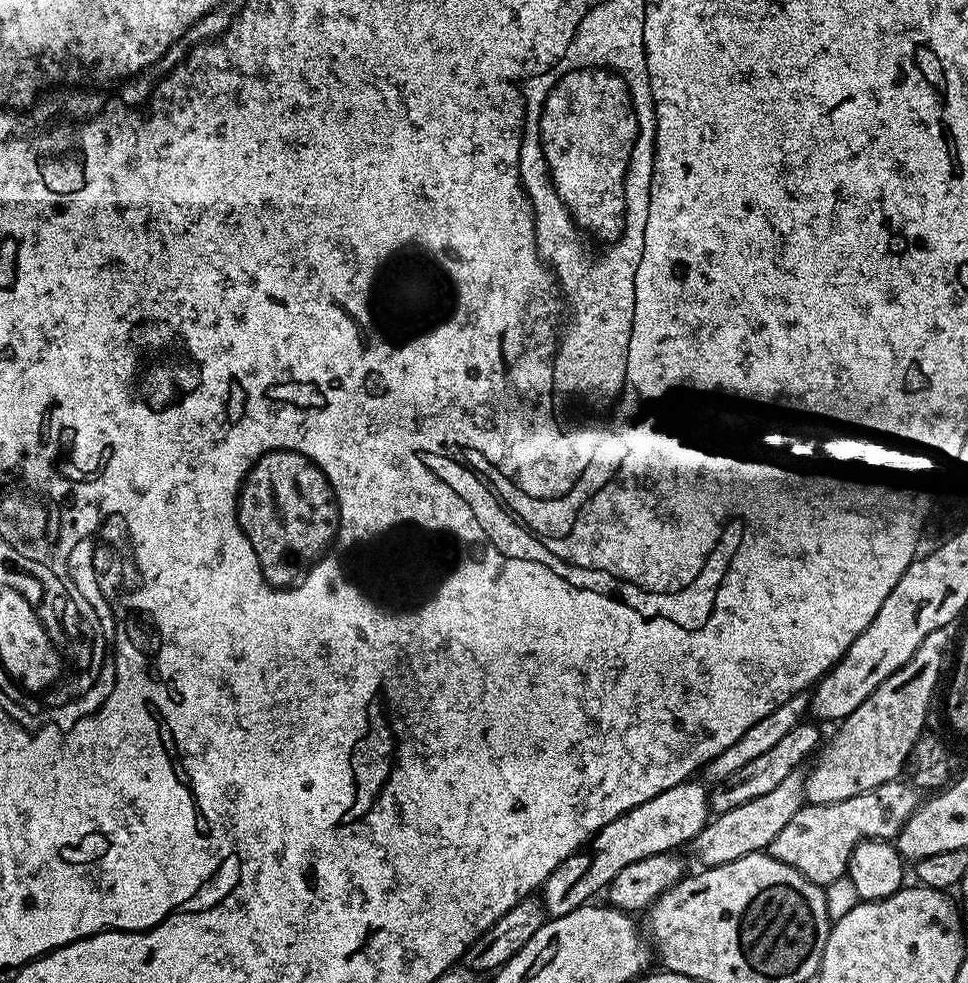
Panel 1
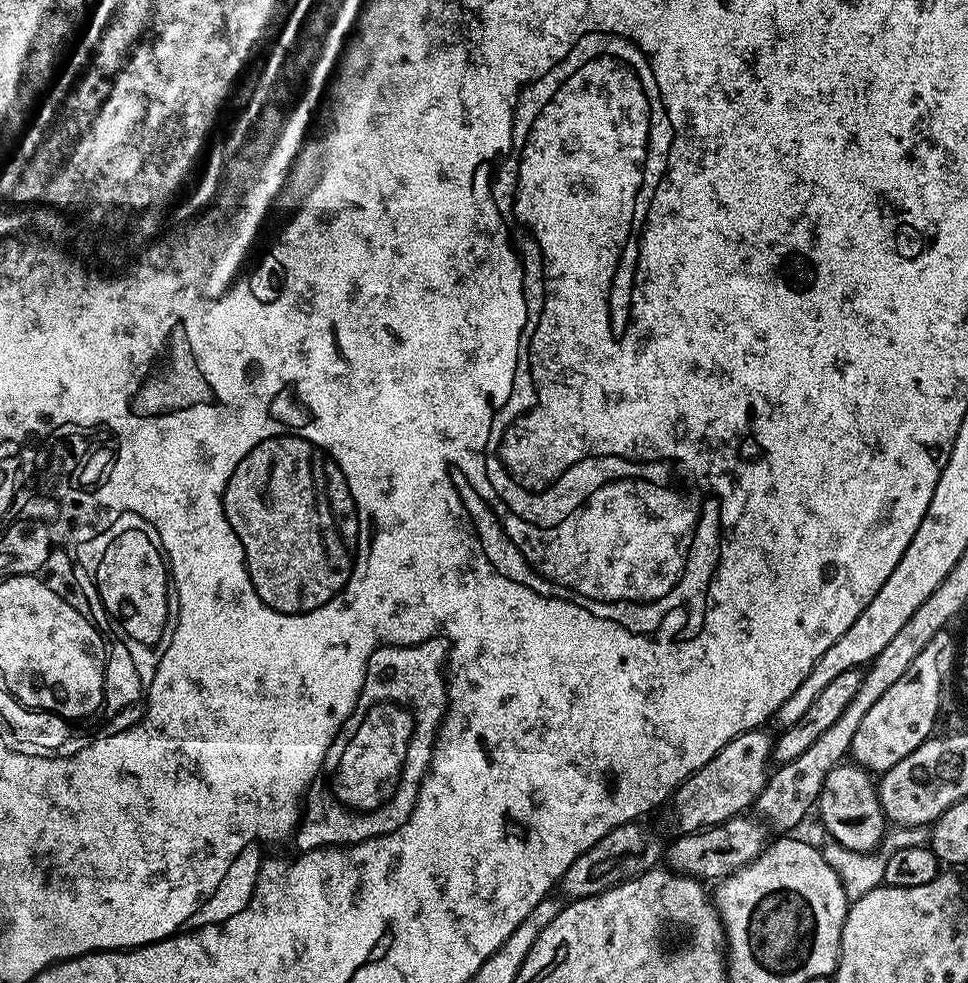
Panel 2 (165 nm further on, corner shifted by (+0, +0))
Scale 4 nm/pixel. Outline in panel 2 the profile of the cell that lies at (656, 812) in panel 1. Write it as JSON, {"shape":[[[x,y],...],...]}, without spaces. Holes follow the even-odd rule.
{"shape":[[[764,730],[738,734],[738,738],[734,738],[726,746],[722,746],[722,750],[718,750],[718,754],[714,754],[714,758],[710,758],[710,762],[706,762],[706,766],[702,766],[689,780],[685,780],[673,792],[670,801],[672,816],[676,819],[677,826],[680,827],[679,831],[681,833],[698,832],[702,828],[712,828],[715,824],[726,822],[732,816],[747,813],[755,805],[756,799],[760,797],[768,781],[770,775],[768,764],[770,765],[772,760],[773,743],[773,737],[768,737]]]}

